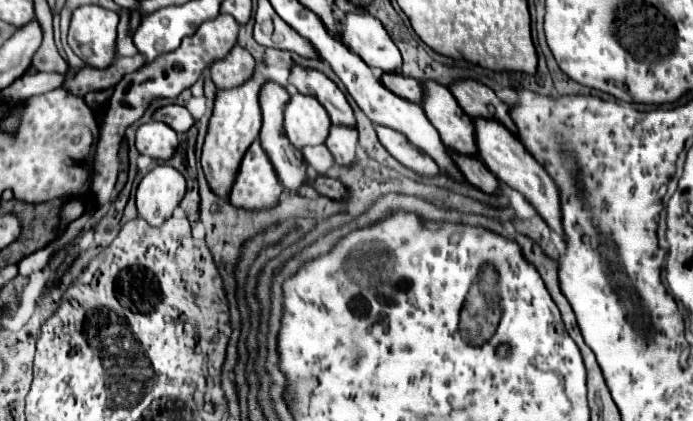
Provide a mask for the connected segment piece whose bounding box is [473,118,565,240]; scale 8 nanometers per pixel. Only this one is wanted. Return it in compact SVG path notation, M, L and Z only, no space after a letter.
M475 118L475 138L477 138L477 148L479 148L479 158L489 166L489 170L509 188L521 192L527 202L537 210L537 214L549 224L551 230L555 230L563 240L563 224L561 224L561 200L559 200L559 190L553 182L553 178L545 172L545 168L525 150L525 146L509 132L505 126L501 126L497 120L483 120Z

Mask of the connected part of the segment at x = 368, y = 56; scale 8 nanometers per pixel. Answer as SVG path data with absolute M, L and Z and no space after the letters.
M345 14L341 18L341 40L345 46L355 50L365 60L365 64L377 66L387 74L401 70L401 54L377 18L371 18L369 14Z

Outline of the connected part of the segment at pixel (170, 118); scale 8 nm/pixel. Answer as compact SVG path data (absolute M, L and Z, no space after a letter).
M171 104L171 106L157 110L155 120L165 122L175 132L187 132L195 124L195 118L189 114L189 110L185 106L177 106L177 104Z

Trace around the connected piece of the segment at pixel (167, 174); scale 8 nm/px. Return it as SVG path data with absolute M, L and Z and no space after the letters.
M169 164L153 168L137 188L137 210L151 226L161 226L181 204L187 184L181 172Z

